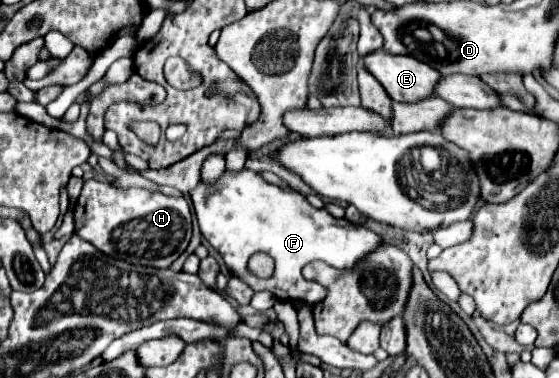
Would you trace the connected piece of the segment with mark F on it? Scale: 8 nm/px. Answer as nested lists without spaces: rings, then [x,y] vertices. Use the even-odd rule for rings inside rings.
[[[251,169],[225,173],[213,187],[199,183],[191,191],[191,199],[203,237],[221,253],[227,269],[253,291],[267,289],[281,301],[305,301],[309,305],[323,301],[327,289],[301,275],[307,263],[323,261],[339,271],[355,269],[367,253],[385,243],[365,225],[337,219],[327,209],[315,209],[301,193],[271,185]],[[255,251],[265,251],[273,257],[275,273],[269,279],[259,279],[247,271],[247,261]]]

